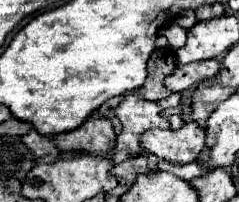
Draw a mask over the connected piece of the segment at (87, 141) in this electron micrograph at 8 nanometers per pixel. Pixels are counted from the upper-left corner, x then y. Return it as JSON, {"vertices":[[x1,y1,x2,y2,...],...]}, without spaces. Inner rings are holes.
{"vertices":[[92,113,92,117,88,117,80,129,72,129,72,133,58,133,54,143,60,151,86,149,92,155,108,155,114,139,116,135,112,121,100,113]]}

